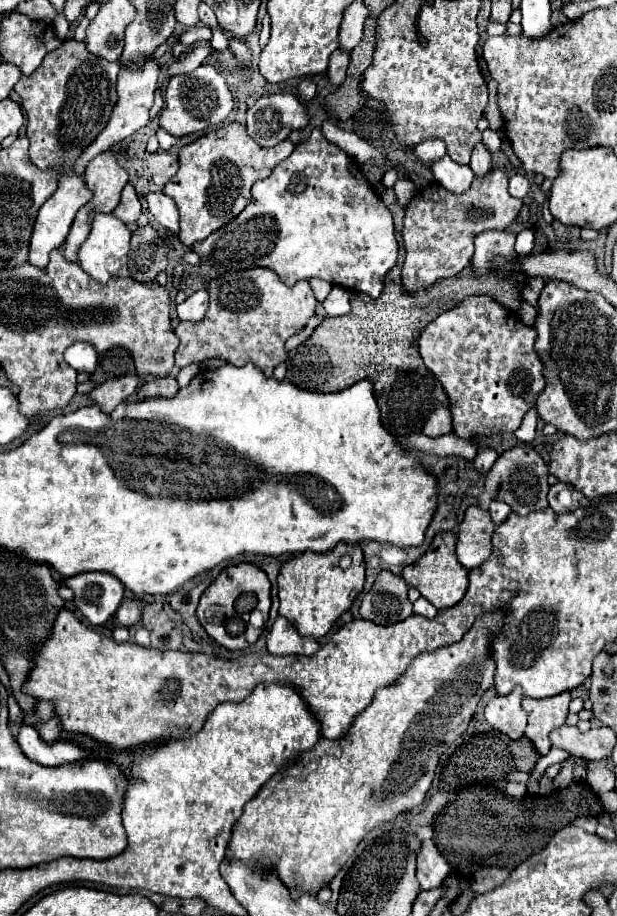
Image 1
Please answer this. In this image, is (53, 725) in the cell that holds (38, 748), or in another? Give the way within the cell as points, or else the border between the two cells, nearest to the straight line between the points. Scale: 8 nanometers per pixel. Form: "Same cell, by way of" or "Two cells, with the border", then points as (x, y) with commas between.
Two cells, with the border (36, 727), (38, 728), (40, 738), (43, 738), (43, 741), (53, 744), (54, 742), (57, 742), (59, 740)

